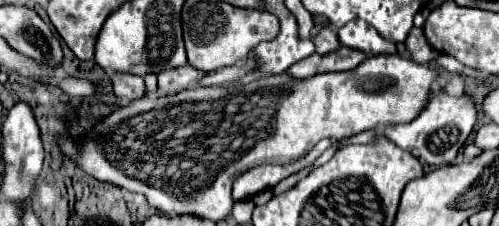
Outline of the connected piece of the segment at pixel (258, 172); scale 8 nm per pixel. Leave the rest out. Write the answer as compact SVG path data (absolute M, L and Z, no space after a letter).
M322 139L318 143L318 149L314 149L312 153L304 155L302 159L290 163L290 165L258 165L254 169L250 169L248 173L242 173L232 187L232 199L234 201L244 201L244 199L252 199L254 193L264 191L264 189L272 189L276 183L280 183L284 177L298 173L300 169L308 167L312 161L316 161L328 147L332 145L330 139Z

